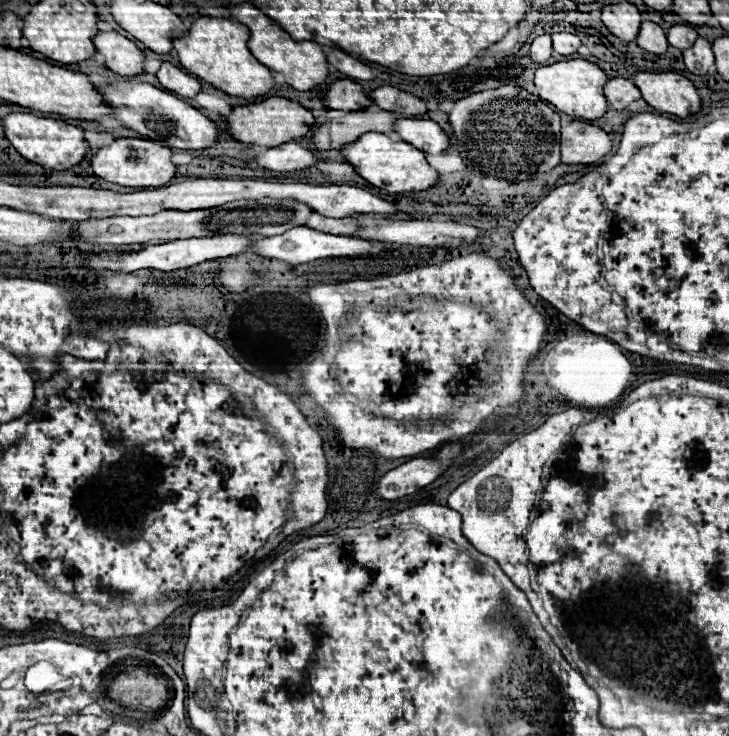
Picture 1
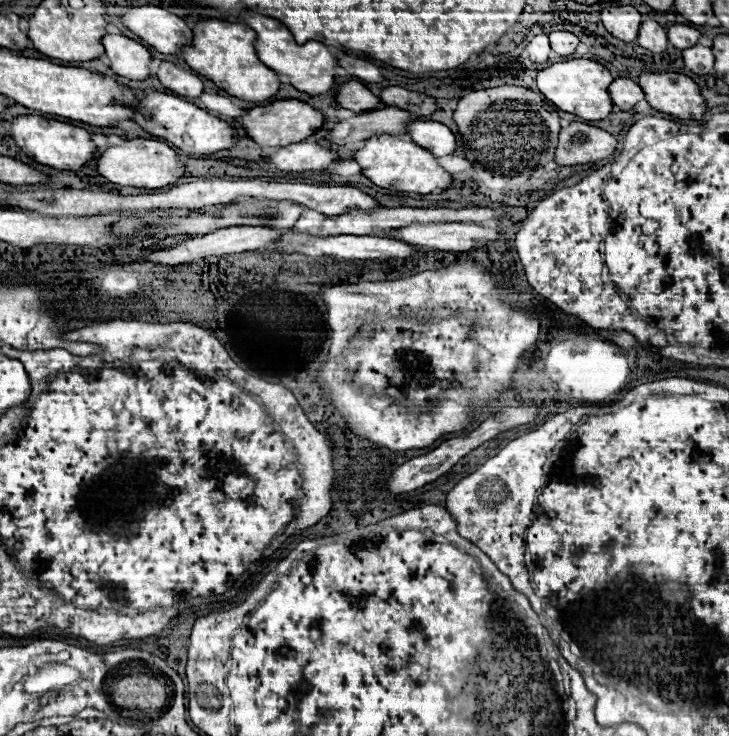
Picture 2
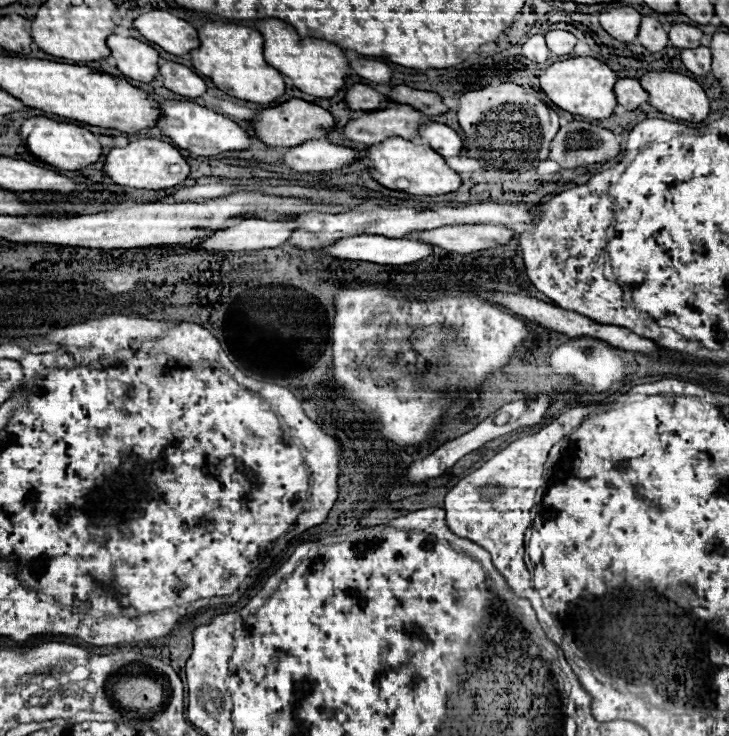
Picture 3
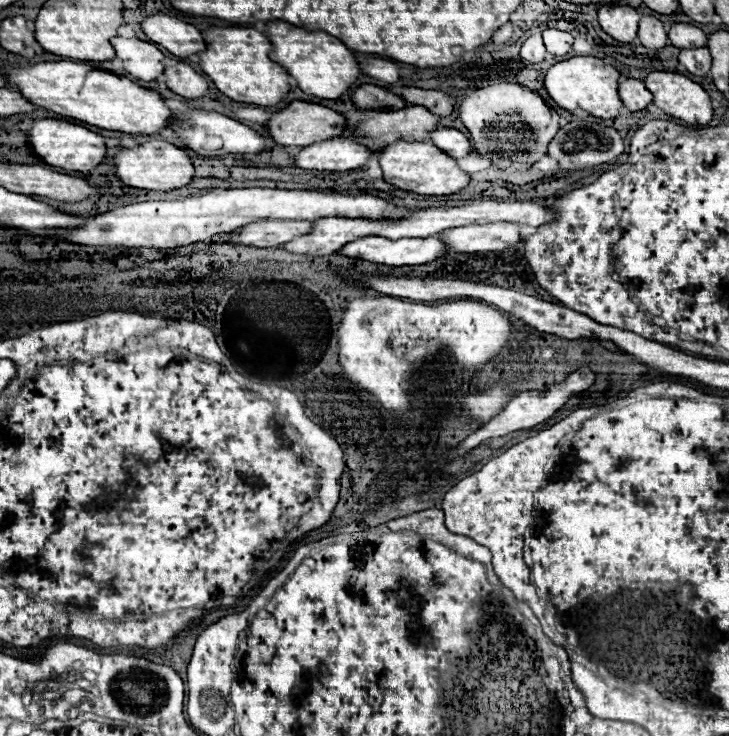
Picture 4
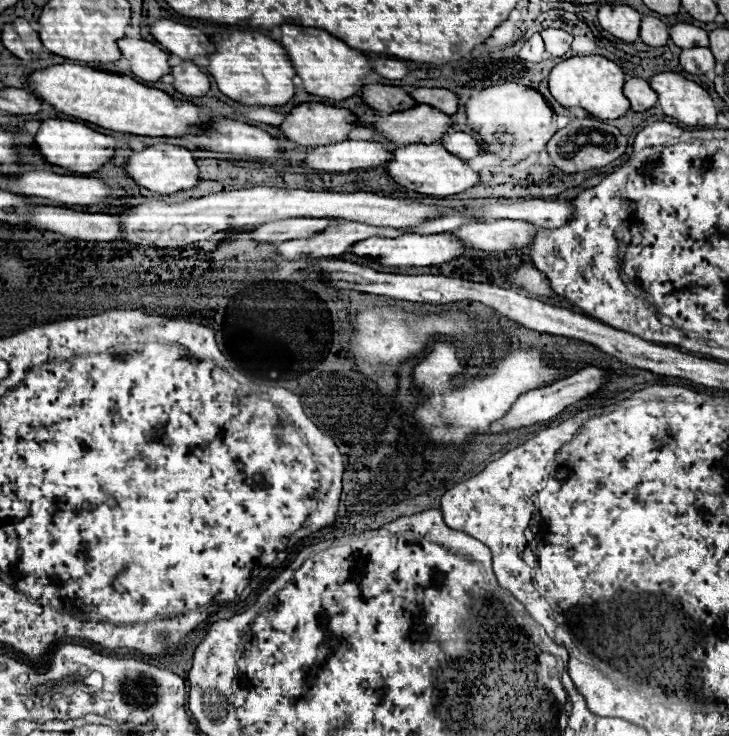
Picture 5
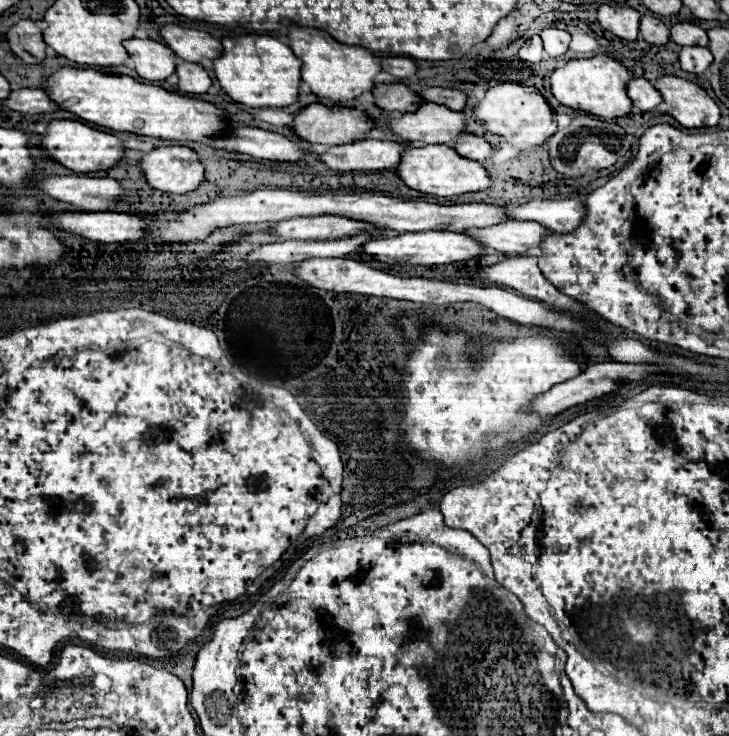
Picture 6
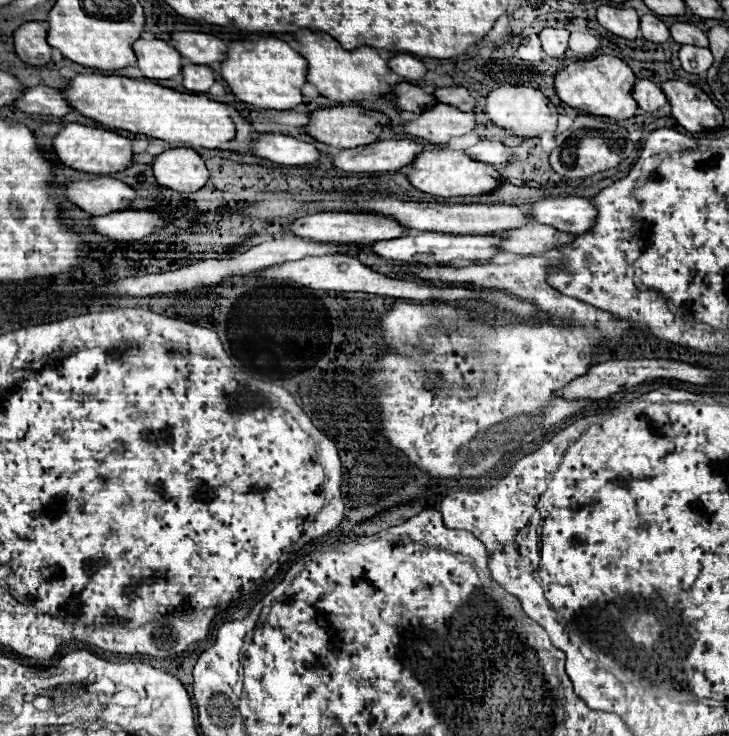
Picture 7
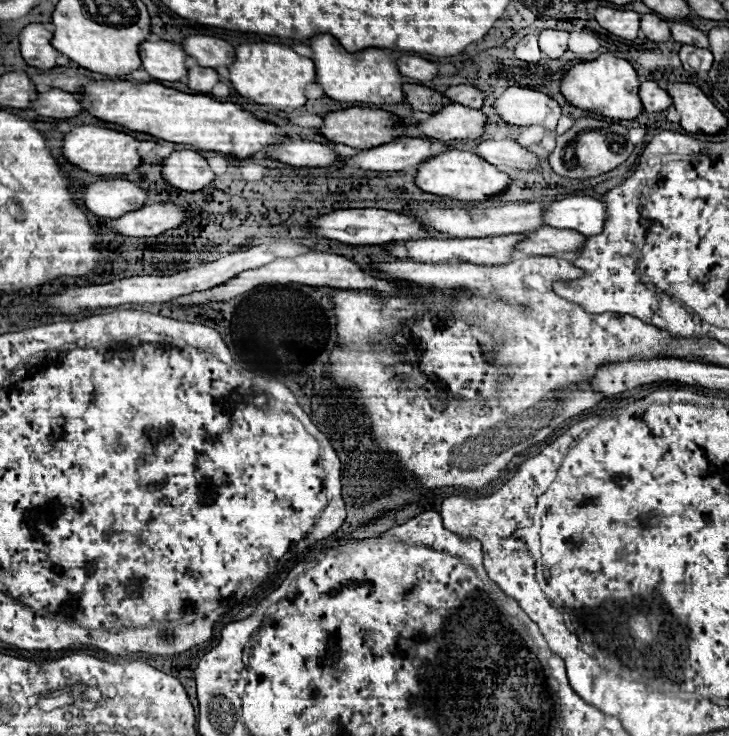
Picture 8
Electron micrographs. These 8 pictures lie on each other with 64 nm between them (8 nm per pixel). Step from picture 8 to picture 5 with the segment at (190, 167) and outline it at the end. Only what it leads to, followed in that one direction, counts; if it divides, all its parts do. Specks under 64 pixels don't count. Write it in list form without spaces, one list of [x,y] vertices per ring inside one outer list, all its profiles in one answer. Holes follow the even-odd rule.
[[[156,144],[146,150],[136,152],[134,156],[130,156],[126,172],[140,186],[154,190],[158,194],[174,194],[180,190],[190,190],[200,180],[200,170],[196,166],[196,158],[194,158],[192,150],[180,148],[180,146],[170,146],[170,144]]]

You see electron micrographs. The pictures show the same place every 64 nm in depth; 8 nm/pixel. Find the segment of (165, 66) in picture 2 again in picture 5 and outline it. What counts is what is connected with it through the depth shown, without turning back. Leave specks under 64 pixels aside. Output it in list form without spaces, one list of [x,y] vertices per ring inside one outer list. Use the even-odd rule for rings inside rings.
[[[182,62],[174,66],[170,72],[174,80],[174,88],[186,96],[204,96],[210,90],[210,78],[192,62]]]

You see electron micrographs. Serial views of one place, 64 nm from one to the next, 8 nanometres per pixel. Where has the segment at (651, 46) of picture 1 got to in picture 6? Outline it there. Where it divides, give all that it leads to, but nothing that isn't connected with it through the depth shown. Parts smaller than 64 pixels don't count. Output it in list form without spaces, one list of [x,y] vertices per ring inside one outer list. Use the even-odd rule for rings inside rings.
[[[642,16],[642,22],[640,22],[640,34],[646,42],[650,44],[666,44],[670,40],[670,34],[668,34],[668,28],[664,22],[660,22],[658,18],[654,16]]]

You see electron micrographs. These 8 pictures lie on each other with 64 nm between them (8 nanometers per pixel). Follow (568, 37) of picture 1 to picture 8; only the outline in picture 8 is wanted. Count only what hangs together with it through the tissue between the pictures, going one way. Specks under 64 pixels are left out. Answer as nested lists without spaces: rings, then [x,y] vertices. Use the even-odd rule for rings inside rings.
[[[542,30],[540,36],[540,50],[548,58],[562,58],[564,52],[568,50],[568,32],[564,30]]]

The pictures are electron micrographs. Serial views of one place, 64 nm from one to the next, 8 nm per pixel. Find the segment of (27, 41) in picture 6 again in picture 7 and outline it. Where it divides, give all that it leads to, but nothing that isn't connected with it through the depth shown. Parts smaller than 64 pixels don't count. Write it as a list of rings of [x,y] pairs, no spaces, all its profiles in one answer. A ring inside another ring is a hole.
[[[26,22],[14,32],[14,46],[20,60],[30,66],[46,66],[52,60],[52,48],[46,42],[46,28],[40,22]]]

